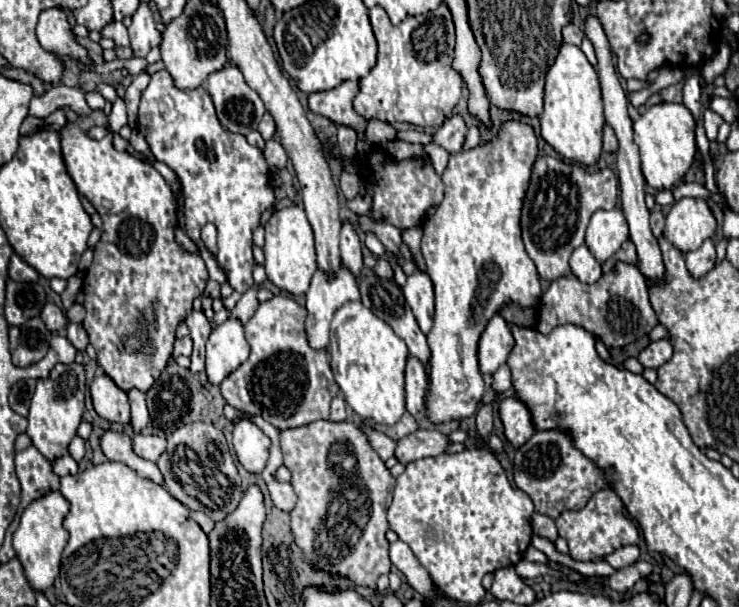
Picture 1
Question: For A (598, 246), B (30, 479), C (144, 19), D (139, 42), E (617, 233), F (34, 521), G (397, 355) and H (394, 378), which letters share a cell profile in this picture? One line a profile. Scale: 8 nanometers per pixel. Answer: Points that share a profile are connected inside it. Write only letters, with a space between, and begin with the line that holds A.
A E
B
C D
F
G H

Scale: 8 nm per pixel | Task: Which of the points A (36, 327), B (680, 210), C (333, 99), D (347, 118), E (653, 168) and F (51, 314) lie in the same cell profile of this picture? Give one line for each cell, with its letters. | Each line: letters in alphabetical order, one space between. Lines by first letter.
A
B
C D
E
F

